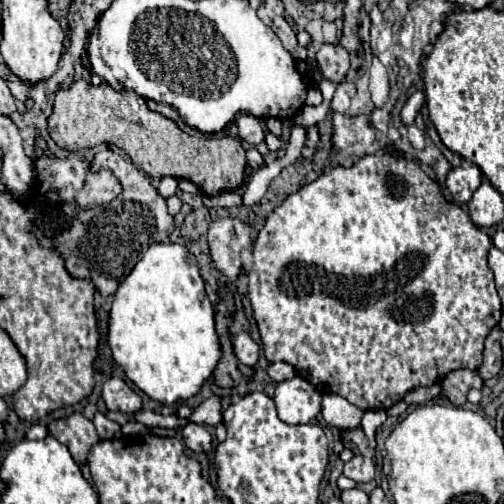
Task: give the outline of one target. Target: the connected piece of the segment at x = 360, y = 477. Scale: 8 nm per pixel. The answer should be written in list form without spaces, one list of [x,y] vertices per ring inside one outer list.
[[[353,456],[349,462],[345,462],[343,474],[345,474],[347,478],[355,480],[357,484],[359,484],[359,482],[369,482],[369,480],[373,480],[373,476],[375,476],[375,464],[373,464],[371,458]]]

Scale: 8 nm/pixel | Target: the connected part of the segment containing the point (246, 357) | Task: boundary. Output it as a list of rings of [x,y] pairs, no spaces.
[[[247,332],[233,336],[233,350],[235,350],[235,356],[239,358],[239,362],[243,362],[247,366],[255,366],[257,358],[259,358],[259,346]]]

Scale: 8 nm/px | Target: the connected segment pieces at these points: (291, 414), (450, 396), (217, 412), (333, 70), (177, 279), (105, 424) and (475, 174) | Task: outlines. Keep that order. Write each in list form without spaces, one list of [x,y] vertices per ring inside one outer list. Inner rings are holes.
[[[295,376],[277,384],[275,404],[285,424],[309,424],[321,412],[321,394],[305,378]]]
[[[453,370],[441,380],[441,398],[447,398],[455,406],[463,406],[467,402],[469,388],[483,388],[483,380],[477,372],[471,370]]]
[[[211,396],[211,398],[201,402],[193,410],[189,420],[197,422],[197,424],[211,424],[211,426],[215,426],[215,424],[221,422],[221,418],[223,418],[223,414],[221,414],[221,396]]]
[[[323,44],[317,50],[317,64],[327,80],[339,84],[349,70],[349,54],[339,44]]]
[[[171,242],[151,244],[131,274],[121,282],[109,312],[109,346],[127,378],[161,404],[187,400],[201,390],[221,358],[221,344],[215,330],[213,304],[205,292],[197,260],[185,246]]]
[[[99,411],[95,414],[92,421],[101,440],[112,439],[114,434],[121,429],[117,422],[108,419]]]
[[[461,164],[447,174],[447,188],[457,204],[471,200],[473,192],[481,186],[481,170],[475,164]]]

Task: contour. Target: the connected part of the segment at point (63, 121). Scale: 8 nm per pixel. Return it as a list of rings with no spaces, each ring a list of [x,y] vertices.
[[[77,80],[55,96],[53,114],[49,118],[49,134],[59,148],[77,152],[97,144],[113,144],[121,148],[135,166],[153,178],[175,176],[191,180],[201,192],[215,196],[223,190],[237,190],[245,176],[245,148],[239,138],[197,138],[185,134],[173,120],[151,112],[135,92],[117,92],[109,84],[91,86]]]

